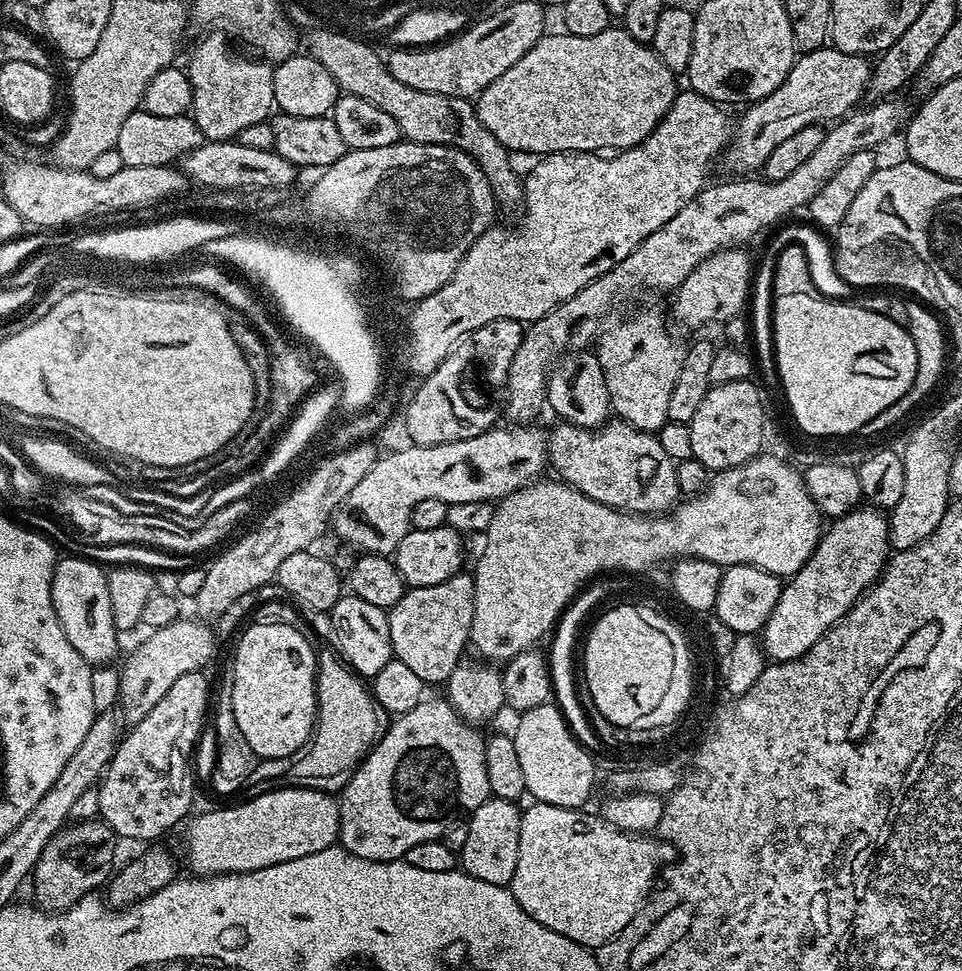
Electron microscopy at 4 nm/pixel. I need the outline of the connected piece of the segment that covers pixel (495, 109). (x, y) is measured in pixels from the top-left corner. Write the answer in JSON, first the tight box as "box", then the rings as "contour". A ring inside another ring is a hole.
{"box":[475,26,678,153],"contour":[[[613,26],[590,38],[545,34],[506,74],[494,78],[475,97],[476,113],[509,153],[595,152],[623,150],[641,144],[662,122],[678,91],[677,73],[671,72],[651,47],[640,44],[623,27]]]}

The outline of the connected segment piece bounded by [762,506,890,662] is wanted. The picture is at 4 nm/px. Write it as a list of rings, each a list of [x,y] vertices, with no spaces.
[[[857,506],[845,516],[835,517],[829,524],[832,525],[829,528],[827,525],[812,552],[812,557],[795,574],[787,577],[786,583],[781,587],[778,602],[764,624],[762,647],[769,661],[796,660],[802,654],[806,654],[806,650],[810,650],[810,646],[814,646],[818,638],[825,636],[879,580],[880,573],[884,571],[890,559],[888,516],[883,511],[871,506]]]

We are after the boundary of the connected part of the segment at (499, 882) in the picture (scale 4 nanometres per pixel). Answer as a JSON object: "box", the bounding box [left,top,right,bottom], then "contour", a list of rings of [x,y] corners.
{"box":[458,798,520,886],"contour":[[[489,798],[482,806],[471,809],[466,823],[466,846],[458,853],[459,867],[467,874],[494,886],[511,885],[518,866],[518,834],[520,833],[519,803]]]}

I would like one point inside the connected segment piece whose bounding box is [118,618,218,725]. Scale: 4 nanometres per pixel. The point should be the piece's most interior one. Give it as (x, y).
(182, 647)

